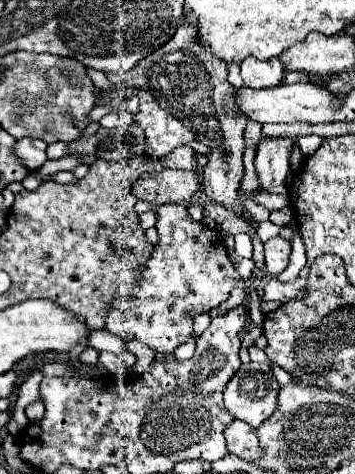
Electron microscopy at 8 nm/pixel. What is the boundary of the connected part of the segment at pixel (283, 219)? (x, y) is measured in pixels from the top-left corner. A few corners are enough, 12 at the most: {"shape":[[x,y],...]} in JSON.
{"shape":[[290,205],[270,213],[270,221],[282,227],[292,223]]}

